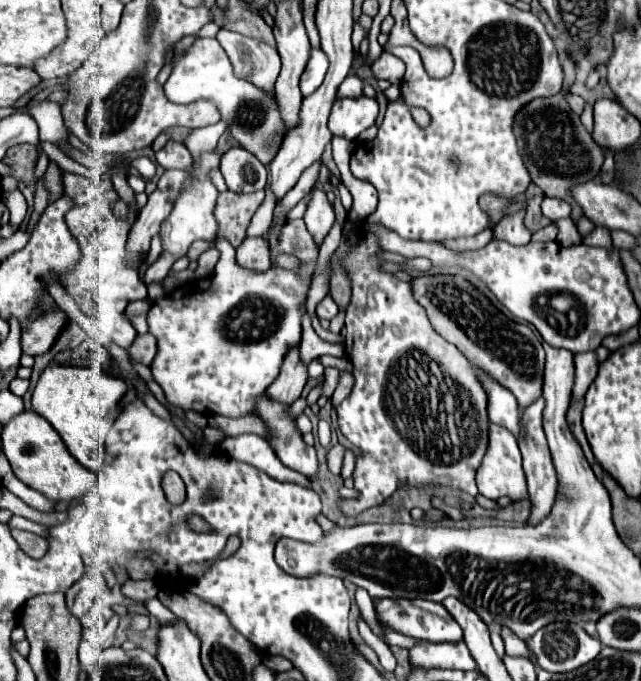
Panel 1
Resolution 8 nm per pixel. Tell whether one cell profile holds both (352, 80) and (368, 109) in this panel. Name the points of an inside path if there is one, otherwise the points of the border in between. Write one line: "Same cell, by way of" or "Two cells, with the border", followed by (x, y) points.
Two cells, with the border (335, 101), (339, 101), (341, 98), (354, 98), (362, 95)

